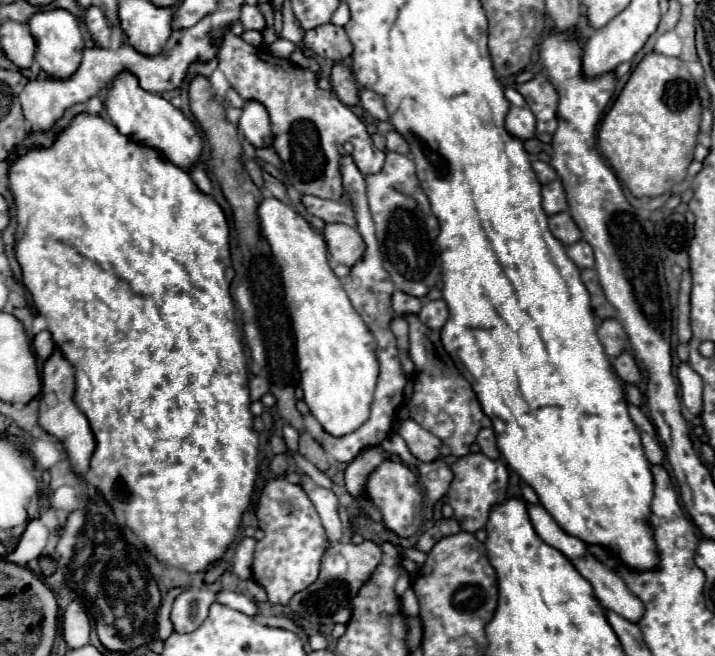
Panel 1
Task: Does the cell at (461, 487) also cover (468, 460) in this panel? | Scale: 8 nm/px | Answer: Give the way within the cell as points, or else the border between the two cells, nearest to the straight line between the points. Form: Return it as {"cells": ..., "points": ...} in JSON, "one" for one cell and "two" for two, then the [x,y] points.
{"cells":"one","points":[[464,484]]}

